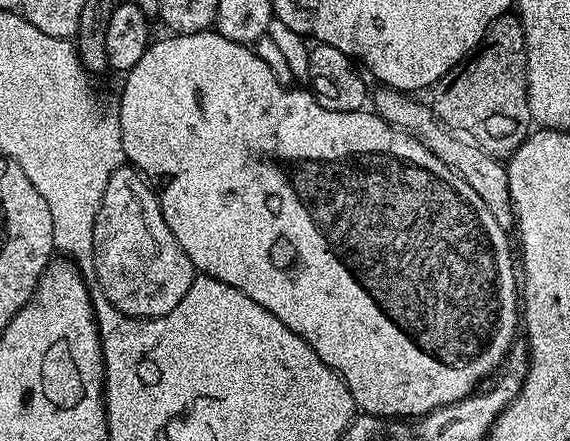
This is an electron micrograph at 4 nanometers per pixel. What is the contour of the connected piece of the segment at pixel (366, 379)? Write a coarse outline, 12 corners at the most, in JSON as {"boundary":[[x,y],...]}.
{"boundary":[[167,34],[126,163],[360,413],[476,391],[508,233],[374,111]]}

